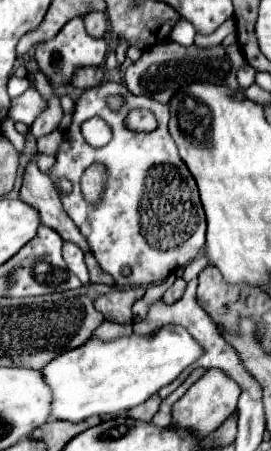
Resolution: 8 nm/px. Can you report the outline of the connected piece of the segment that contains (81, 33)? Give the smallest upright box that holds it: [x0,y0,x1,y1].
[34,18,108,86]

